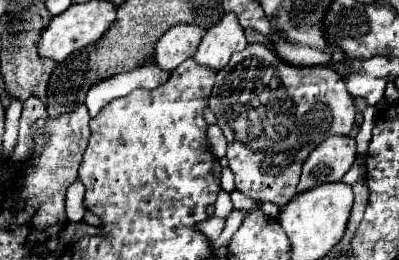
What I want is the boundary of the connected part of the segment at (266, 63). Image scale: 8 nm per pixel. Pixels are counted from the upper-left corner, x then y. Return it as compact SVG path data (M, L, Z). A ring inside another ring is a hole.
M248 44L242 52L234 54L230 62L218 72L216 86L210 96L210 110L218 118L228 140L228 162L234 172L236 190L258 202L288 204L298 186L300 170L310 152L328 136L348 136L354 126L356 106L354 96L348 94L344 80L332 68L296 68L284 64L268 46ZM304 134L304 146L298 142Z

